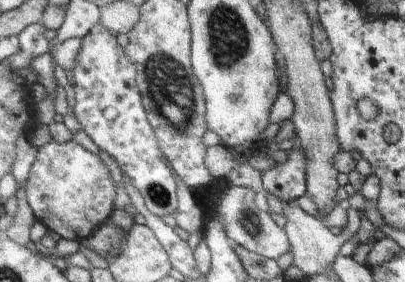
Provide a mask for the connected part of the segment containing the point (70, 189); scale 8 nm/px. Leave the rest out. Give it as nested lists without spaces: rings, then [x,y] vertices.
[[[74,139],[67,143],[52,140],[41,147],[31,167],[26,190],[37,218],[62,238],[81,242],[92,238],[114,216],[118,201],[118,181],[108,165]]]

